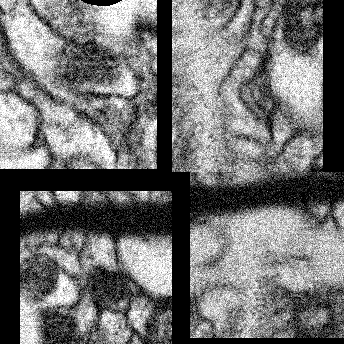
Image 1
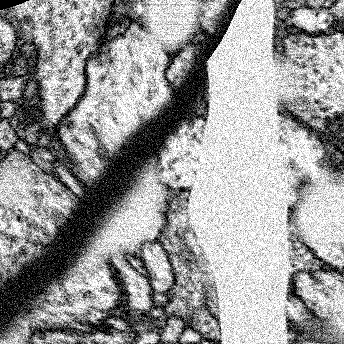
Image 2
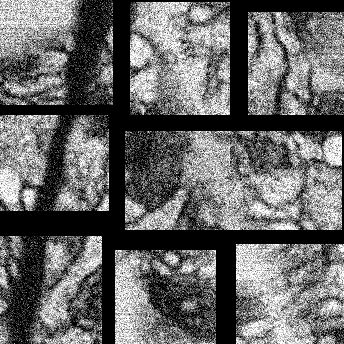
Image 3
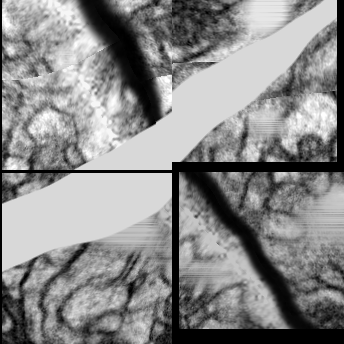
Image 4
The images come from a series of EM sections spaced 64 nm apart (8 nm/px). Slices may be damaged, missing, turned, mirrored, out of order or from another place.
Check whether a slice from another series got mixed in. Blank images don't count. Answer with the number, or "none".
2

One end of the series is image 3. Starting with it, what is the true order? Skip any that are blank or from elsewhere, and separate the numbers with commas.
3, 4, 1

